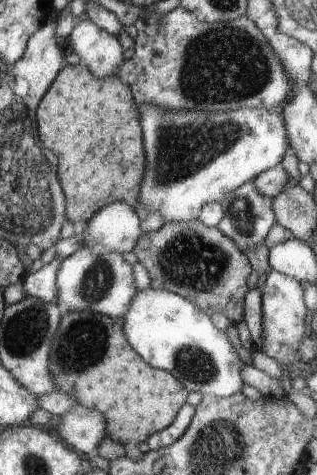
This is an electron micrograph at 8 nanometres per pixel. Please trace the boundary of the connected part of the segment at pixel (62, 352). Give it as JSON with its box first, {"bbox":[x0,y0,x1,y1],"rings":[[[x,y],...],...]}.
{"bbox":[50,310,189,446],"rings":[[[75,310],[62,317],[57,339],[53,339],[50,373],[56,390],[74,398],[78,404],[85,408],[99,411],[106,418],[108,424],[106,436],[125,446],[139,445],[152,434],[171,426],[181,407],[186,405],[189,395],[189,392],[175,376],[166,370],[149,366],[129,346],[128,339],[124,335],[124,320],[122,318],[106,317],[90,310]]]}

